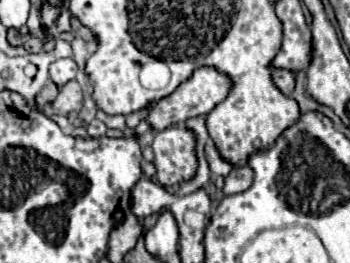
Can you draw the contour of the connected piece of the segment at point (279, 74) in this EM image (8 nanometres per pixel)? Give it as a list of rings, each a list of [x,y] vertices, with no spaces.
[[[274,69],[274,71],[272,71],[272,77],[274,77],[276,87],[278,87],[284,95],[292,95],[294,85],[296,85],[296,79],[294,79],[294,73],[292,73],[292,71],[288,71],[288,69]]]

